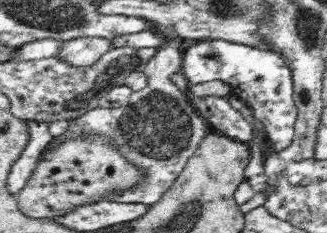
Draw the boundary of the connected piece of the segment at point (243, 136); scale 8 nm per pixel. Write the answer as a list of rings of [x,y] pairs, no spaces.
[[[204,97],[193,104],[199,116],[212,125],[212,129],[248,144],[250,139],[254,139],[254,127],[240,111],[231,107],[229,99],[230,97]]]

